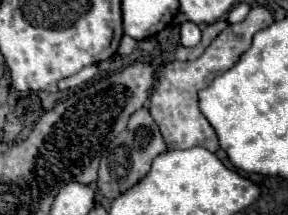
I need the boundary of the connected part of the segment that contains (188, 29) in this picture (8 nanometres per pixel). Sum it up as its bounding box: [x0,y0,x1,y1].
[180,22,200,46]

